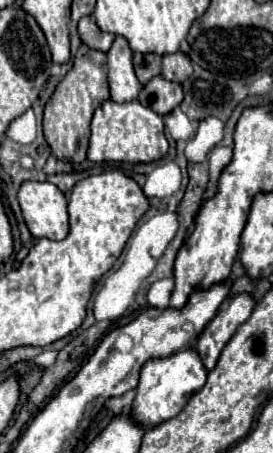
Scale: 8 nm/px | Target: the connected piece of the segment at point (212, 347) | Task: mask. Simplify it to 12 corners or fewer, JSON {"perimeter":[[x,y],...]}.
{"perimeter":[[246,292],[228,298],[202,330],[196,350],[206,370],[250,318],[256,302]]}

